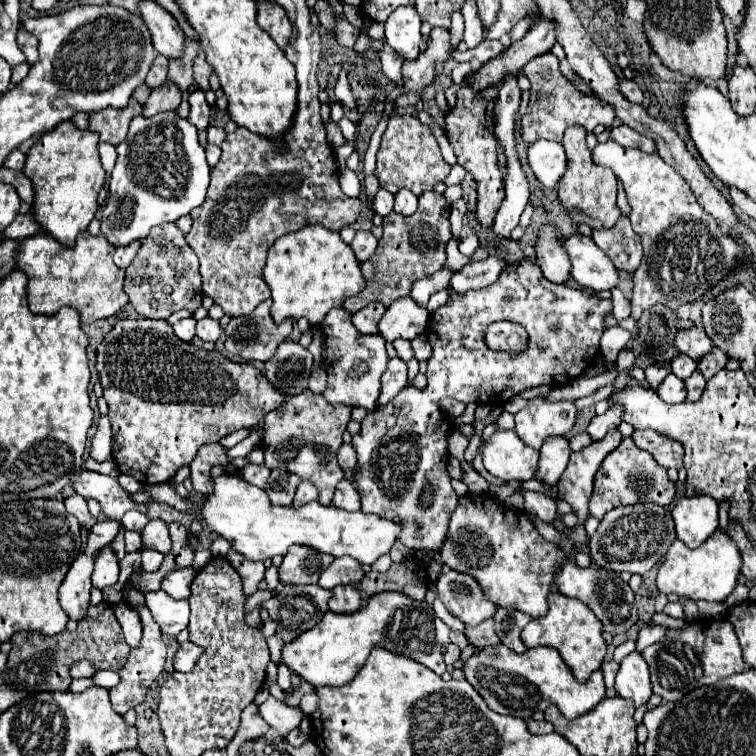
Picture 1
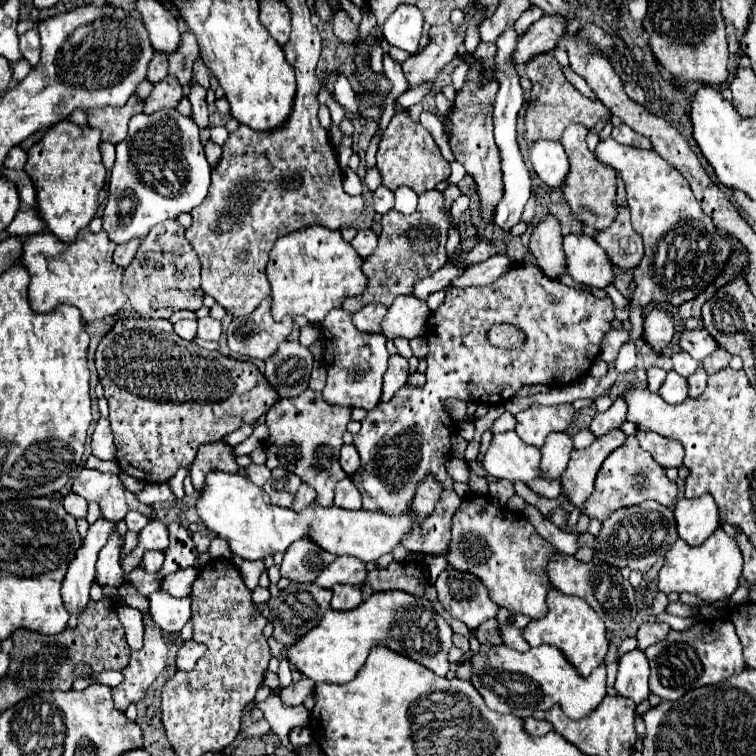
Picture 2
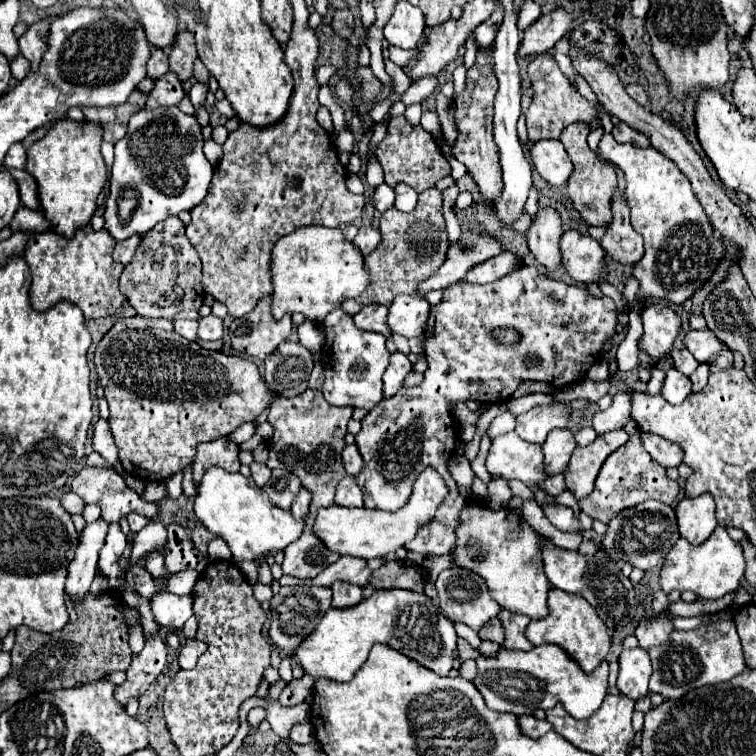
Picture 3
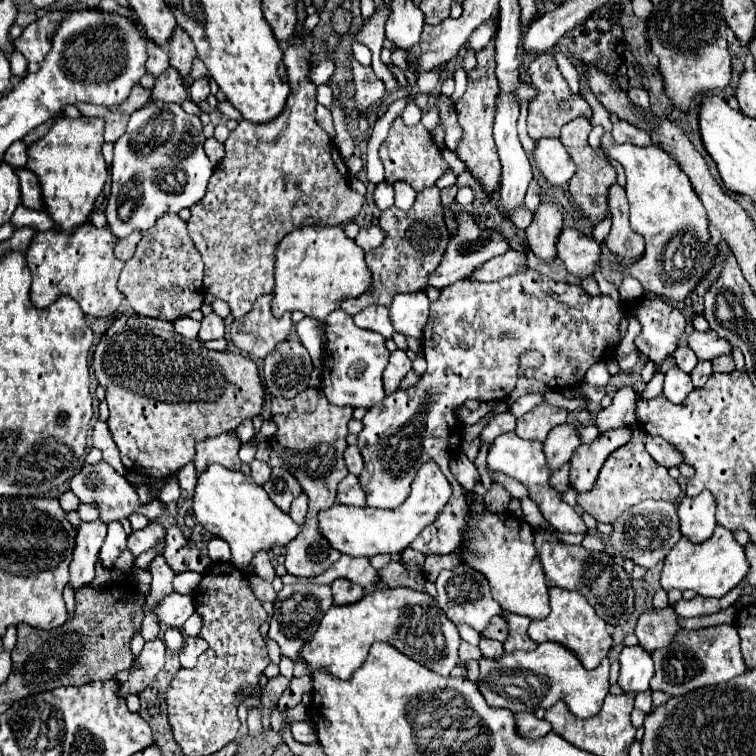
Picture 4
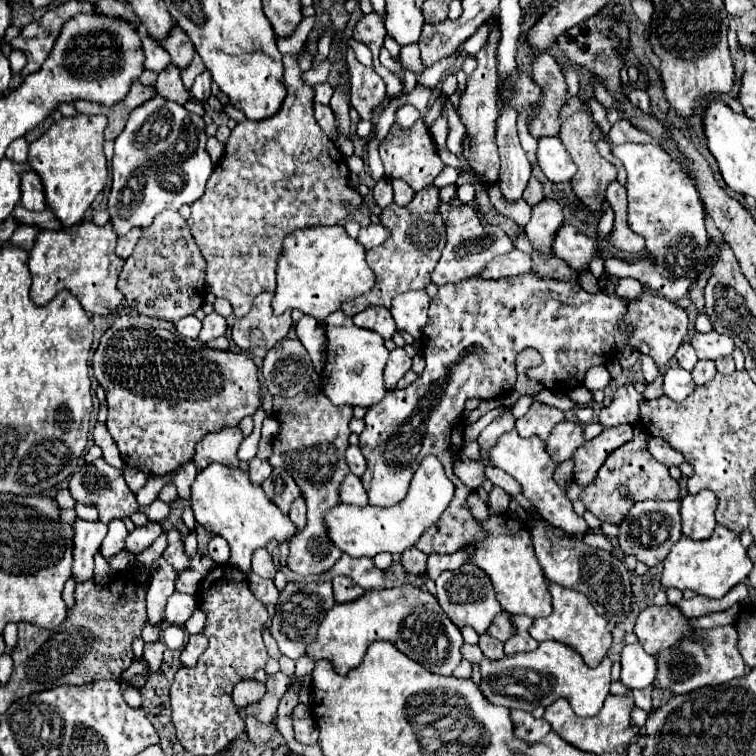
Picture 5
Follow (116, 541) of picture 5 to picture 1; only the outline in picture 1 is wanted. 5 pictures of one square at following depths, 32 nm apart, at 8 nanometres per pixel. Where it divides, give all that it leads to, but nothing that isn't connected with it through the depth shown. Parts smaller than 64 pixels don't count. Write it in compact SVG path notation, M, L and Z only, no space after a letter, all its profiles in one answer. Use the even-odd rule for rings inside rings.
M112 542L108 546L104 546L96 558L96 566L94 566L94 574L92 574L92 584L96 588L106 588L106 586L114 586L118 582L120 576L120 566L118 566L118 558L116 552L112 550Z

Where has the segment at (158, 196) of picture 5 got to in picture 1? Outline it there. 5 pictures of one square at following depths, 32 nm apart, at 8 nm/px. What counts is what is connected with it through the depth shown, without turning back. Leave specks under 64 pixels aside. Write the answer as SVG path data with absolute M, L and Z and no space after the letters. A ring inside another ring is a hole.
M160 112L150 118L136 116L130 122L126 140L116 146L116 152L118 160L110 176L110 196L102 212L102 232L116 246L128 242L128 238L146 238L152 226L158 226L160 222L176 222L180 216L190 214L204 202L210 184L210 166L206 162L204 148L198 142L196 126L190 124L186 118L180 118L176 112Z

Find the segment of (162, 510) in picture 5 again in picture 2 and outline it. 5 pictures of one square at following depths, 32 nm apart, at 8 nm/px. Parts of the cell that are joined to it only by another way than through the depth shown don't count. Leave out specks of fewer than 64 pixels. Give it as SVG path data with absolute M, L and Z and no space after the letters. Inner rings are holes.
M84 468L74 478L72 492L80 494L86 502L98 502L102 508L102 518L110 522L120 522L130 510L152 516L152 506L142 504L136 494L126 490L122 480L112 472Z

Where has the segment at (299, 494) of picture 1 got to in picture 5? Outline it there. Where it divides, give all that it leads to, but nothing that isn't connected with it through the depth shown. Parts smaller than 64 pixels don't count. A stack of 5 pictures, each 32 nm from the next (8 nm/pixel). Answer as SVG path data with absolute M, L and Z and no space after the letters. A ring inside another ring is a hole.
M302 496L292 502L292 508L290 508L290 514L288 516L296 524L296 528L298 528L296 532L300 532L304 528L304 524L306 524L306 502L304 502Z

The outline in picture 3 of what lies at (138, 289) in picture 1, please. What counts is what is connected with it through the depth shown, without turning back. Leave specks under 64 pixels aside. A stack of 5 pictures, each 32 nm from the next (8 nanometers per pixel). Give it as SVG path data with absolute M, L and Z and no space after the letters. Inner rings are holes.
M168 216L142 236L134 258L122 270L120 292L128 298L136 314L144 318L172 320L182 310L198 310L202 306L202 262L178 216Z

